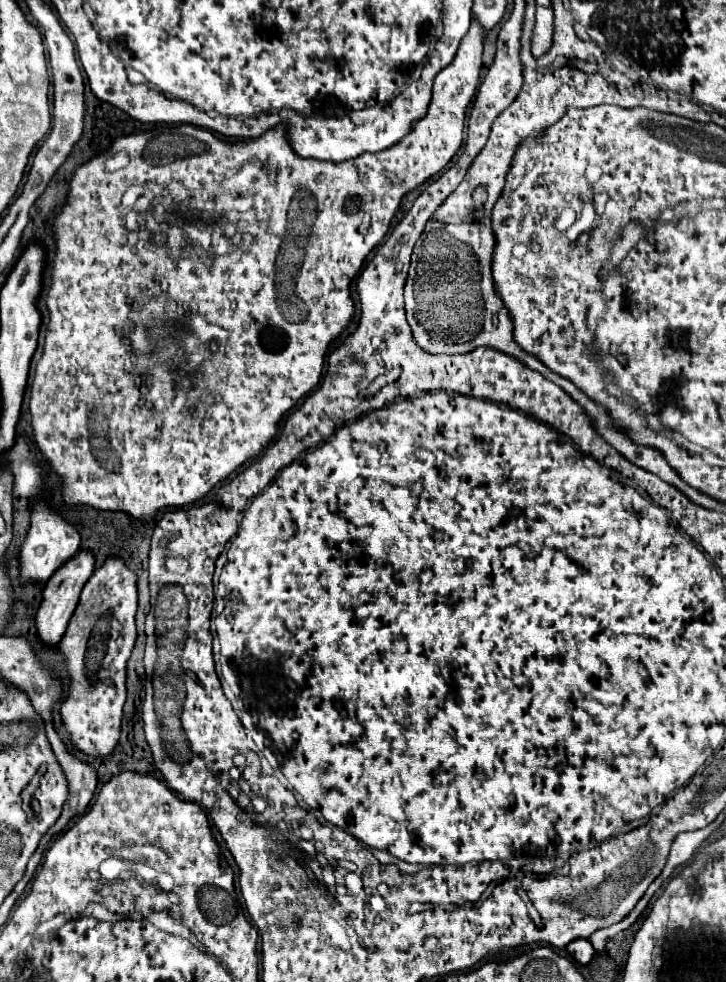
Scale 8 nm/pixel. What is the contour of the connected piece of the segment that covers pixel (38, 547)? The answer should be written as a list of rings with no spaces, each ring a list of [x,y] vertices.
[[[39,499],[31,511],[31,529],[21,549],[21,581],[37,579],[45,583],[69,557],[77,553],[79,543],[81,543],[81,535],[75,529],[75,525],[69,523],[57,511],[49,509],[45,499]]]

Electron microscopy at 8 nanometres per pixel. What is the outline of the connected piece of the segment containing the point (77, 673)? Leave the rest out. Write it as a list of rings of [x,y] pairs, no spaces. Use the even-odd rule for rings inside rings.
[[[109,555],[107,561],[95,569],[93,577],[85,583],[81,591],[79,605],[69,621],[69,627],[59,643],[61,653],[67,659],[71,689],[67,701],[61,705],[63,723],[71,735],[71,741],[89,755],[111,755],[119,741],[119,725],[125,703],[125,663],[131,655],[133,643],[137,639],[135,633],[135,613],[137,613],[137,575],[125,565],[121,557]]]

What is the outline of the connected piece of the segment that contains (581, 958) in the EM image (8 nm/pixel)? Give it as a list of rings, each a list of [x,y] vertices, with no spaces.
[[[587,939],[571,941],[571,943],[567,945],[567,951],[569,951],[569,955],[573,955],[573,957],[575,957],[575,961],[579,961],[581,965],[589,963],[589,961],[591,961],[591,957],[593,957],[593,953],[595,953],[595,949],[589,945],[589,941],[587,941]]]

